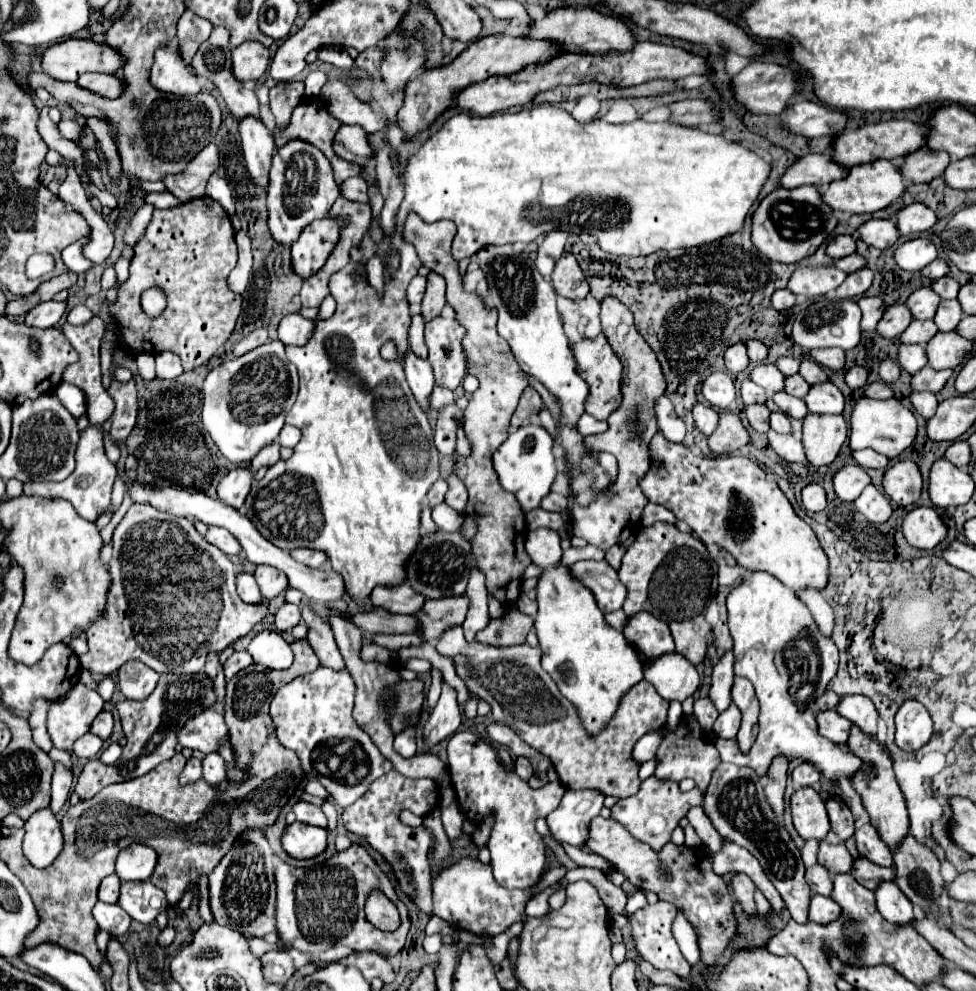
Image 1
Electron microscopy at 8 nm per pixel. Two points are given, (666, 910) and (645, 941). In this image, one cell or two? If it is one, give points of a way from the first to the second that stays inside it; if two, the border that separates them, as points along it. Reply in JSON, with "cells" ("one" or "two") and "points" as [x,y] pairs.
{"cells":"one","points":[[649,934]]}

